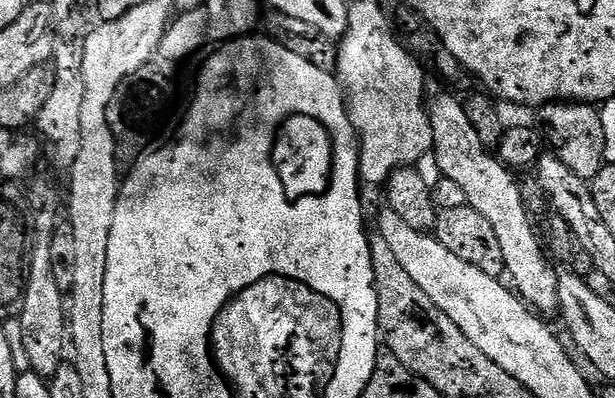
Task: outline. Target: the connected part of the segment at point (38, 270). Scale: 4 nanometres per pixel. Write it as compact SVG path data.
M48 208L42 209L37 216L35 213L30 278L26 286L26 294L18 308L22 339L25 342L29 366L31 371L37 372L39 376L45 378L58 374L60 367L66 363L66 333L68 330L66 293L58 286L58 278L54 278L54 262L50 258L52 231L56 229L57 223L58 217Z

